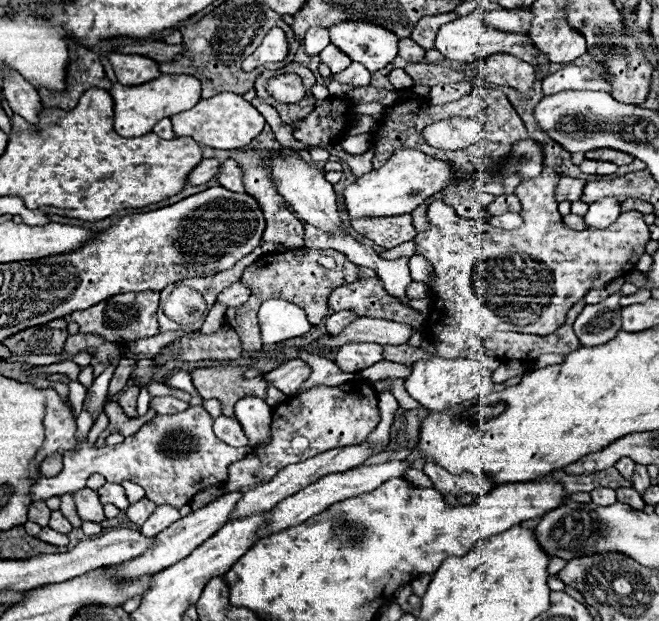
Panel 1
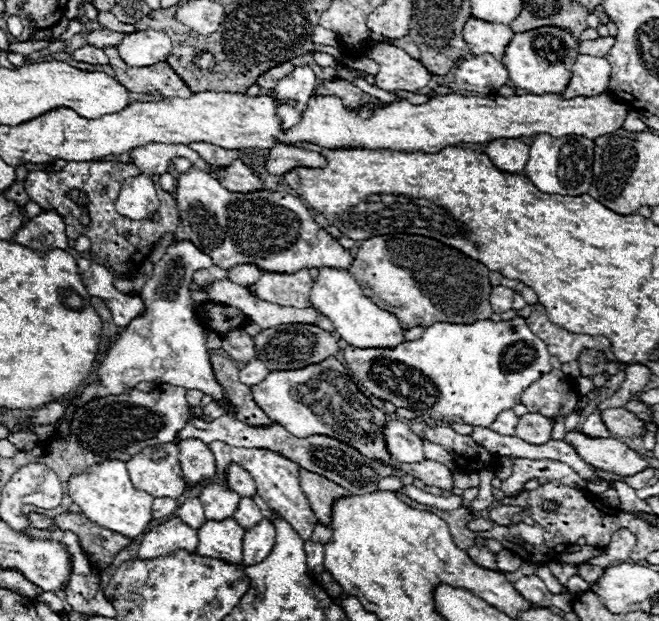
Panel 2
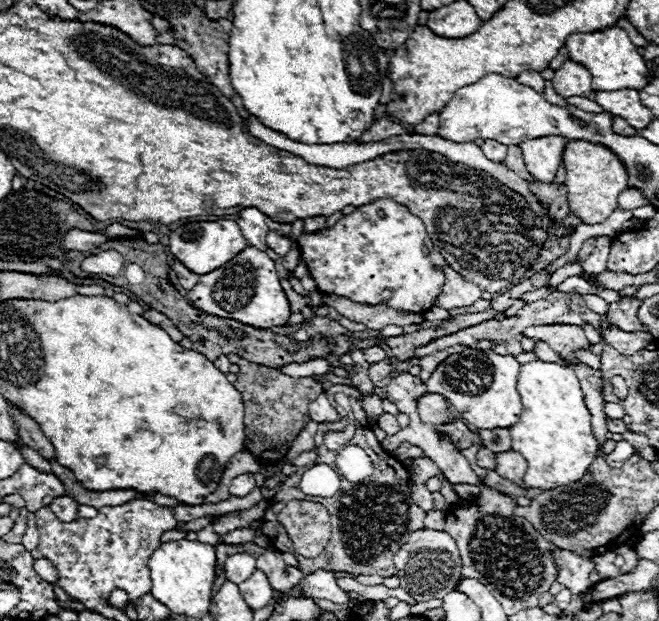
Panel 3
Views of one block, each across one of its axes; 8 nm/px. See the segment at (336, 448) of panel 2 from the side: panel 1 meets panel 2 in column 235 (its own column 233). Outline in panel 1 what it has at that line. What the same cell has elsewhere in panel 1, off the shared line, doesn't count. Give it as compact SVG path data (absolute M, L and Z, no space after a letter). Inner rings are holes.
M218 416L214 420L214 434L230 446L248 446L248 440L244 440L244 430L236 418Z

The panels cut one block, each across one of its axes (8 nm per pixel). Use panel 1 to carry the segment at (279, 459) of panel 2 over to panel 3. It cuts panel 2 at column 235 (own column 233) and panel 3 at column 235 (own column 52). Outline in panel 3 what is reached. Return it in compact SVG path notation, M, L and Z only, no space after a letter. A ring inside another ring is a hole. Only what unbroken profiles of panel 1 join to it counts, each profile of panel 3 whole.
M240 474L240 476L236 476L236 478L232 480L232 484L230 484L230 494L242 498L242 496L250 494L250 492L254 490L254 486L256 486L254 474Z

